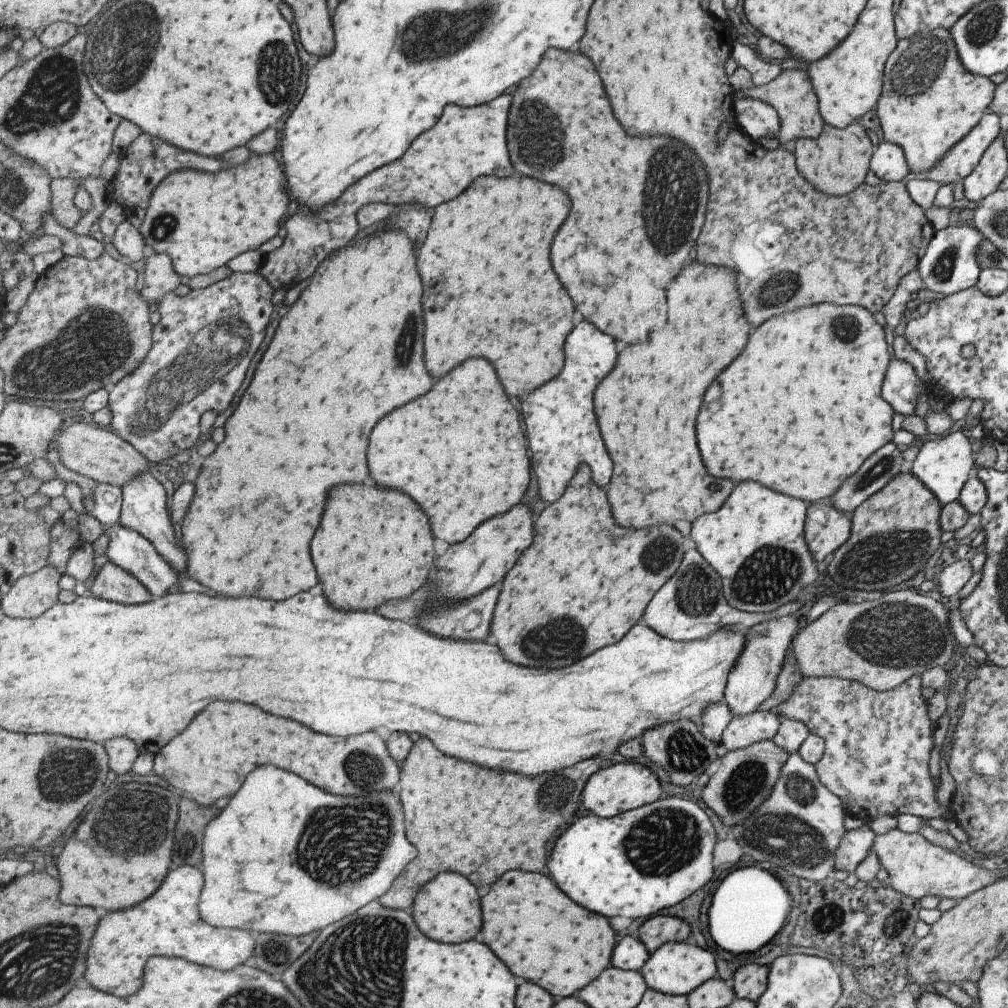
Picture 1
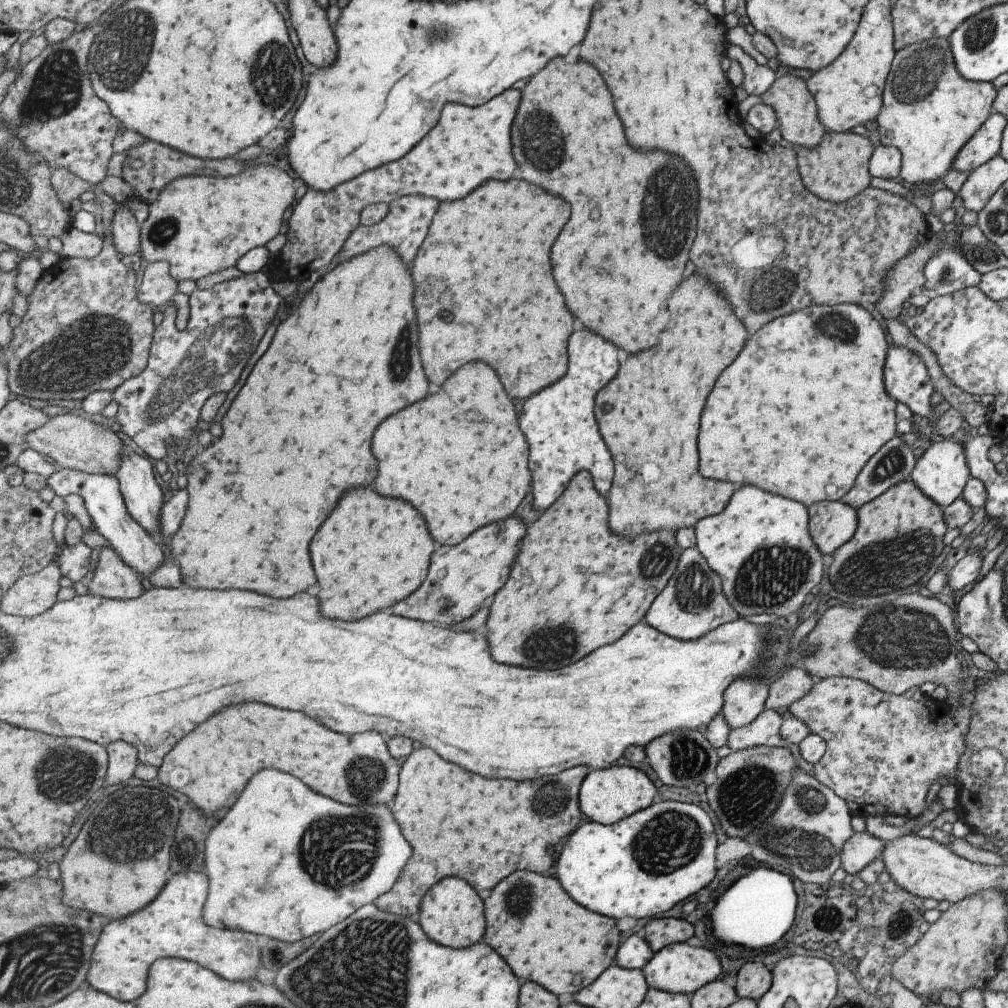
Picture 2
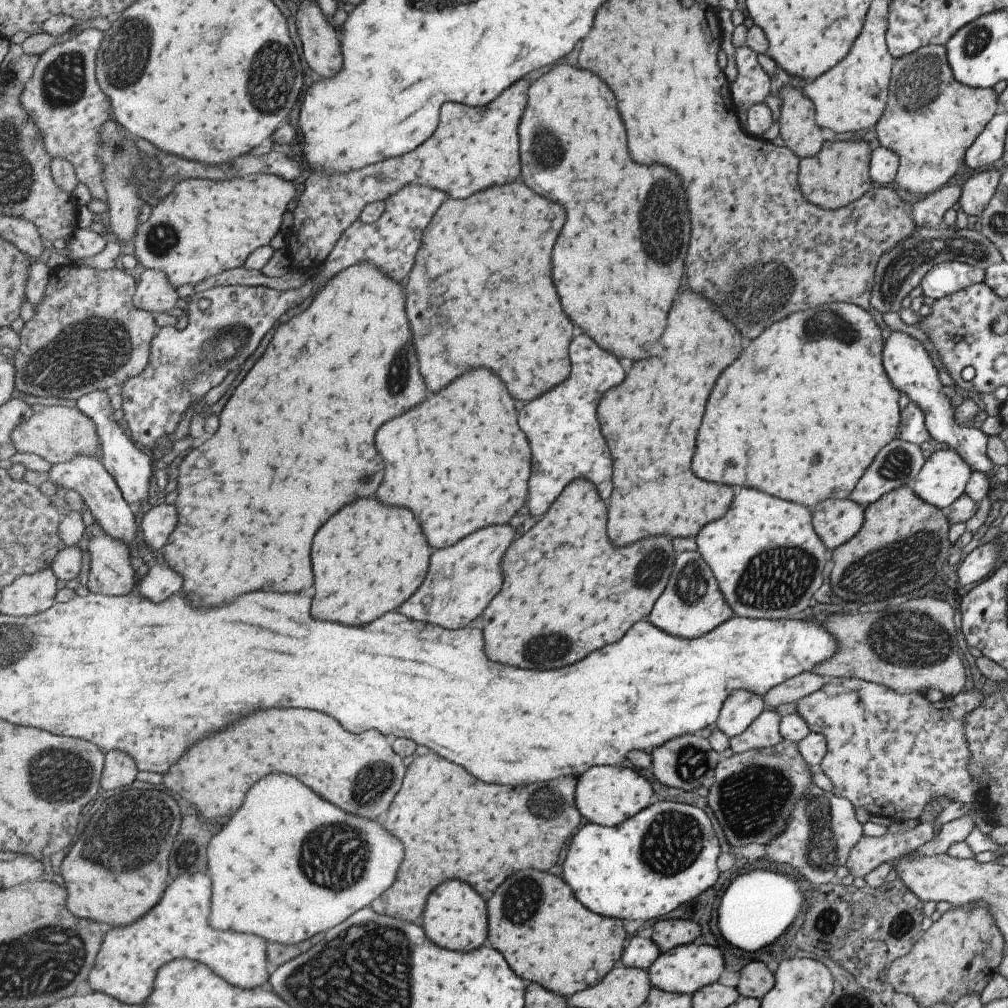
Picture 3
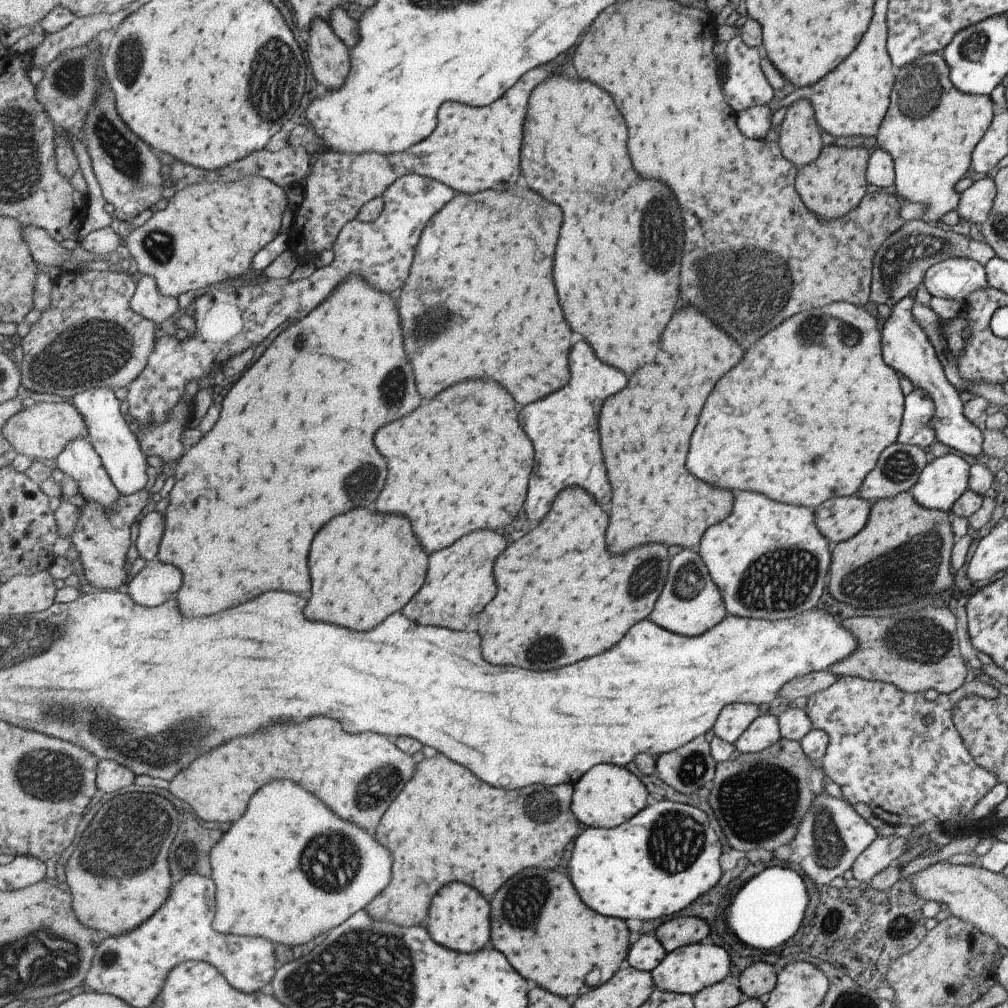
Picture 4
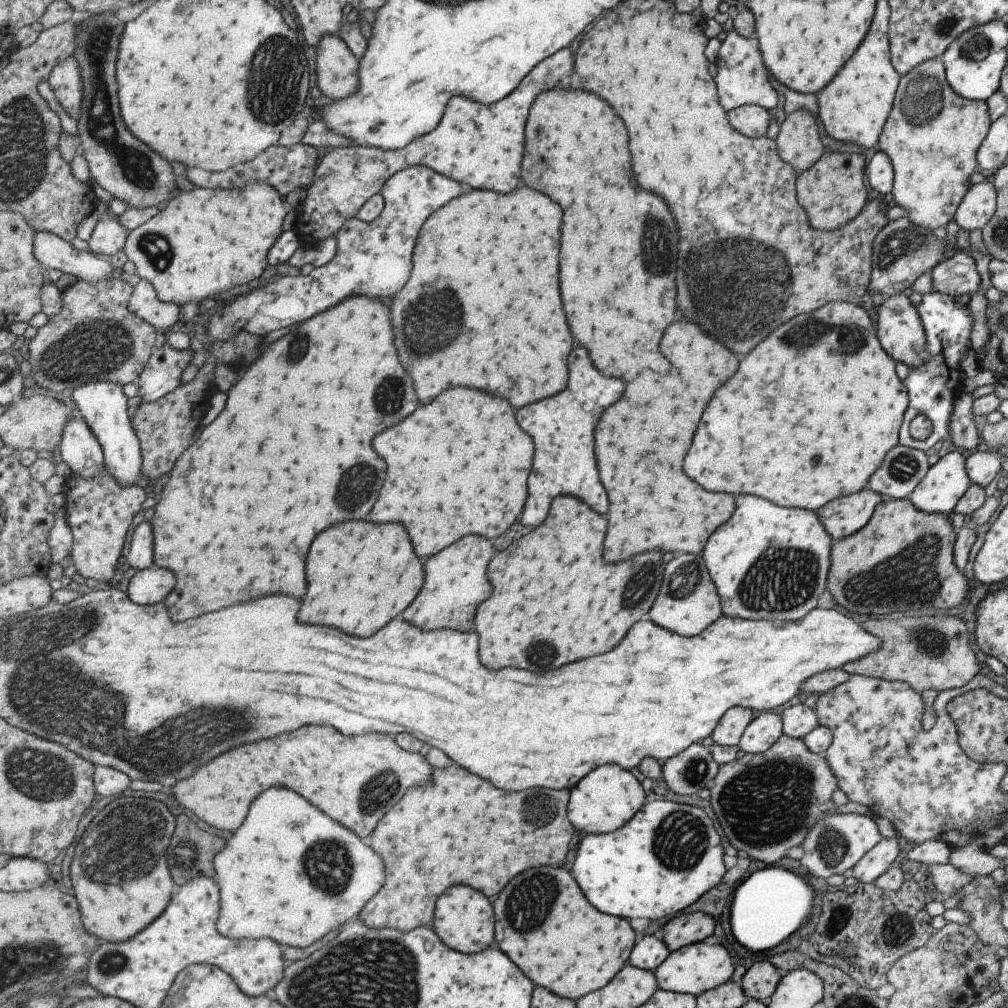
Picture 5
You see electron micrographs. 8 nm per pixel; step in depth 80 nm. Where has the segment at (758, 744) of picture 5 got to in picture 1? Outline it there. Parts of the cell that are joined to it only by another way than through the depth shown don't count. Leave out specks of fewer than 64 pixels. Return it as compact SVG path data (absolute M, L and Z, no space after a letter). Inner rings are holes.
M753 711L746 715L733 715L724 726L720 744L734 751L747 745L769 739L776 733L780 716L775 711Z

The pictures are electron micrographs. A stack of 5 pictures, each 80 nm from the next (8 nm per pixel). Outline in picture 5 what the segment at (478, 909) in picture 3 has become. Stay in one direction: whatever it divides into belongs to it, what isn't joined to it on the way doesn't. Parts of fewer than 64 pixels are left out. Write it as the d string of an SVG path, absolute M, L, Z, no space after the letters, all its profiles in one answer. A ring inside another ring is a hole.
M453 886L441 902L437 902L437 918L433 922L441 940L462 953L480 953L495 944L495 912L491 900L471 886Z

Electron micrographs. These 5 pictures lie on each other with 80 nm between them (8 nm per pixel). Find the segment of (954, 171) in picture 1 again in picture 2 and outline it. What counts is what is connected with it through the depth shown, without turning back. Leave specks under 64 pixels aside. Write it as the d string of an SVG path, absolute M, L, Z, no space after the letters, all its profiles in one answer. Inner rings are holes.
M991 112L985 122L957 151L950 168L957 172L970 173L980 164L986 163L1000 150L1000 138L1006 125L1002 114Z

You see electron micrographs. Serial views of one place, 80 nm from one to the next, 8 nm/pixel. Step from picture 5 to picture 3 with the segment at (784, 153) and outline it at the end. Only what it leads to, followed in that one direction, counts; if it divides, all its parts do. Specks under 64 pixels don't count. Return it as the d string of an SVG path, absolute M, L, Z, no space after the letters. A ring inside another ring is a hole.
M784 85L778 89L782 100L778 134L798 158L814 155L824 144L824 130L815 122L813 103L800 88Z

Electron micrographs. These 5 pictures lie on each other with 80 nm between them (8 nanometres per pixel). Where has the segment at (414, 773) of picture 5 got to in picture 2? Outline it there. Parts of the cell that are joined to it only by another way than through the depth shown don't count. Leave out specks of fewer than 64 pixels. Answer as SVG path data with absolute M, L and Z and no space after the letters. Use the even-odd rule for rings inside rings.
M237 704L229 706L209 718L209 722L197 726L193 734L183 738L171 752L165 756L163 764L158 768L157 778L165 786L187 794L199 808L205 812L217 812L221 808L231 808L247 782L261 772L263 768L279 768L291 774L297 774L303 782L309 782L313 790L321 790L321 794L329 794L329 798L337 798L347 804L367 804L367 802L394 802L400 788L400 772L402 762L397 762L387 746L387 740L379 732L367 732L347 736L337 734L317 720L301 714L275 710L263 704Z

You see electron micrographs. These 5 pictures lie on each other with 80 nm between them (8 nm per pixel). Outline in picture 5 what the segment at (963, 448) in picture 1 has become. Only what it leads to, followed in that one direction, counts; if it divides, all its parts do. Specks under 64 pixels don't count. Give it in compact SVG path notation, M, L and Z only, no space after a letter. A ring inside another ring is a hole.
M950 451L943 457L939 457L937 462L925 471L924 477L921 478L917 486L915 486L907 497L917 510L951 516L953 507L959 498L963 496L970 483L965 472L963 456L961 456L959 451Z

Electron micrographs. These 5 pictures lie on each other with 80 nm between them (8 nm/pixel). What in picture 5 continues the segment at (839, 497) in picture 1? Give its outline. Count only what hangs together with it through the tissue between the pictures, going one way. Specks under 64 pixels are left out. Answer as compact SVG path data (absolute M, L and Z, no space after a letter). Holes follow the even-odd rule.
M897 444L885 453L881 464L867 480L865 489L884 499L902 499L917 486L928 468L921 449Z

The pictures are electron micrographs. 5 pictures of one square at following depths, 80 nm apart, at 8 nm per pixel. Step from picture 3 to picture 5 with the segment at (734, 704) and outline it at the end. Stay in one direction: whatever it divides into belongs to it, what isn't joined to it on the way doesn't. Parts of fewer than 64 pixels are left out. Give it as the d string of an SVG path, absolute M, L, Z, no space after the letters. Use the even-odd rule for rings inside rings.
M729 708L719 718L719 722L710 734L713 744L726 747L737 745L749 722L751 722L751 709Z

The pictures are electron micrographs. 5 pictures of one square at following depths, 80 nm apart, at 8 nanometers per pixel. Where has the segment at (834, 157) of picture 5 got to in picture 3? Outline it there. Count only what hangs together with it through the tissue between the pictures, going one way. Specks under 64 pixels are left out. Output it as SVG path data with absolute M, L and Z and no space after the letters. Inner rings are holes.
M863 139L825 140L814 155L798 159L798 185L800 191L807 201L812 202L812 205L817 205L819 209L833 210L848 205L863 196L863 193L873 186L872 180L868 175L869 159L869 146Z

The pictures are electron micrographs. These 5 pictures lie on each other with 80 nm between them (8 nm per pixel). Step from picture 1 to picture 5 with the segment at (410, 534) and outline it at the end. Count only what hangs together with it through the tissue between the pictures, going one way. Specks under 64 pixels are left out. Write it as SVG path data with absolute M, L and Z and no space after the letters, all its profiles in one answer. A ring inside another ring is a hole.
M367 520L339 522L337 526L331 526L329 530L325 530L325 534L321 534L317 542L313 542L313 550L309 552L307 574L309 574L309 594L299 614L301 622L307 622L307 624L321 622L325 626L335 626L361 638L373 636L375 632L385 628L395 616L405 612L411 606L411 602L419 596L423 588L423 580L425 580L423 564L417 552L413 550L413 544L405 526L403 524L375 524ZM325 552L363 552L363 554L357 554L361 562L341 562L351 556L333 556Z

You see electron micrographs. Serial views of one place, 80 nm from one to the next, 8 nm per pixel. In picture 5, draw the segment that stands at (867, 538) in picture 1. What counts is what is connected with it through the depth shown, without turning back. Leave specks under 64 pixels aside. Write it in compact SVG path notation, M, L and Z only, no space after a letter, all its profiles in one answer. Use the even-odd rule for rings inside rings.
M908 497L884 499L875 505L865 526L832 543L827 590L836 604L858 619L866 614L949 614L949 610L957 610L971 585L969 574L959 572L954 565L952 550L955 537L950 516L917 510Z

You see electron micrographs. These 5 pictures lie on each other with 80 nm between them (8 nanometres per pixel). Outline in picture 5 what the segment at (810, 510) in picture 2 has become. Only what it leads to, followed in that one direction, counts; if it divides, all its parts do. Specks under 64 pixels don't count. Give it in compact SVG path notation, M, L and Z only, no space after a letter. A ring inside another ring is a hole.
M863 488L859 494L837 497L832 501L826 502L823 506L820 506L819 509L814 511L814 513L817 515L818 521L824 526L825 532L831 537L832 542L835 542L852 535L862 526L865 526L875 505L883 500L884 498L881 495Z

